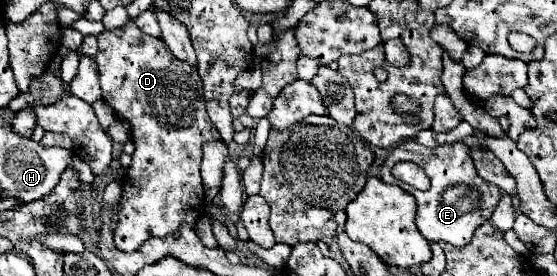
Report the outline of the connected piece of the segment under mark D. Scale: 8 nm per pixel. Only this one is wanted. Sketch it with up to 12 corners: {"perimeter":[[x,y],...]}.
{"perimeter":[[134,23],[98,35],[130,125],[120,251],[196,225],[220,139],[194,65]]}

